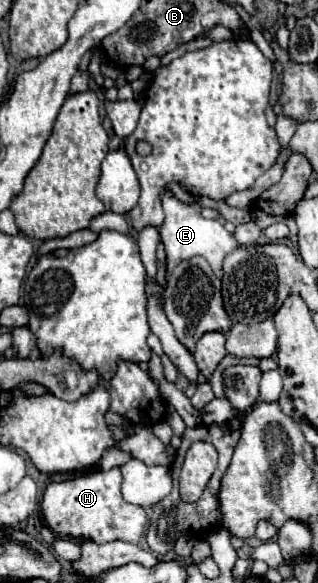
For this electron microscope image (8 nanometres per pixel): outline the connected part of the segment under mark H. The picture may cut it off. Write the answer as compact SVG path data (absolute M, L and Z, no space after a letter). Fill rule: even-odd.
M112 468L108 472L96 470L72 480L50 482L42 498L42 516L48 528L54 534L86 538L96 544L106 544L114 540L138 544L144 534L144 526L148 526L148 518L144 508L128 504L122 498L120 484L122 484L120 468Z

